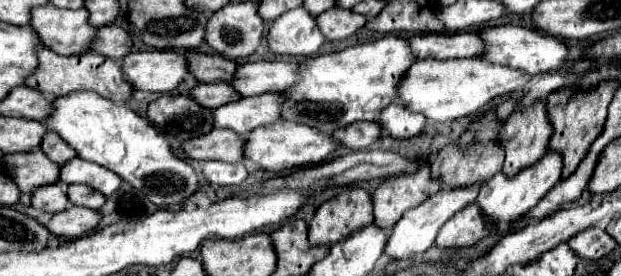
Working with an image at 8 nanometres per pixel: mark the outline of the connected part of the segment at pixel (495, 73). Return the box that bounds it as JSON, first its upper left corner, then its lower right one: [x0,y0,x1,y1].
[399,59,531,121]

